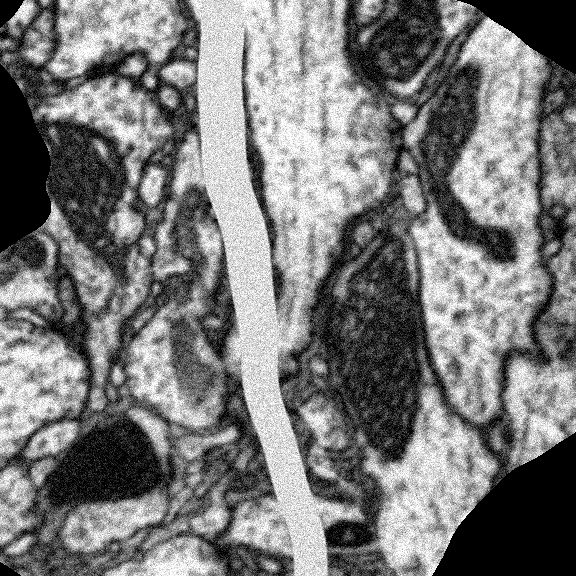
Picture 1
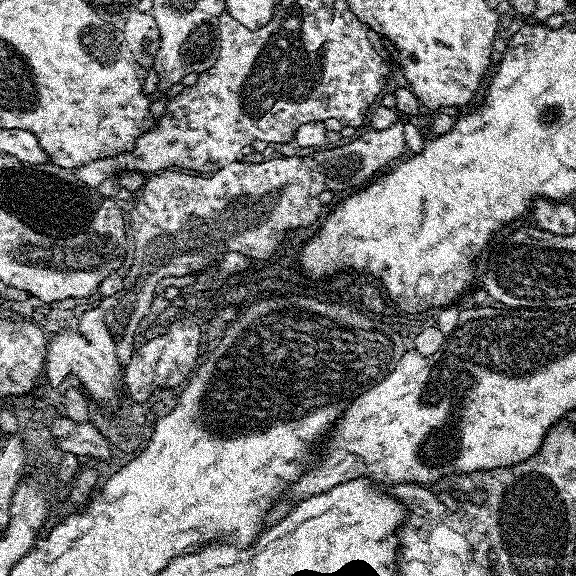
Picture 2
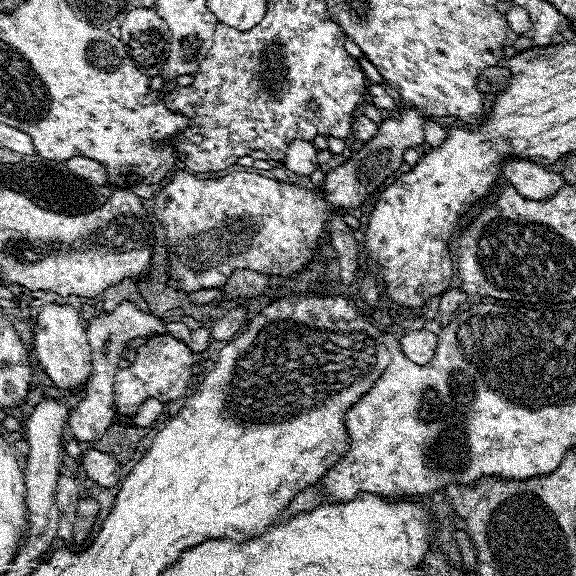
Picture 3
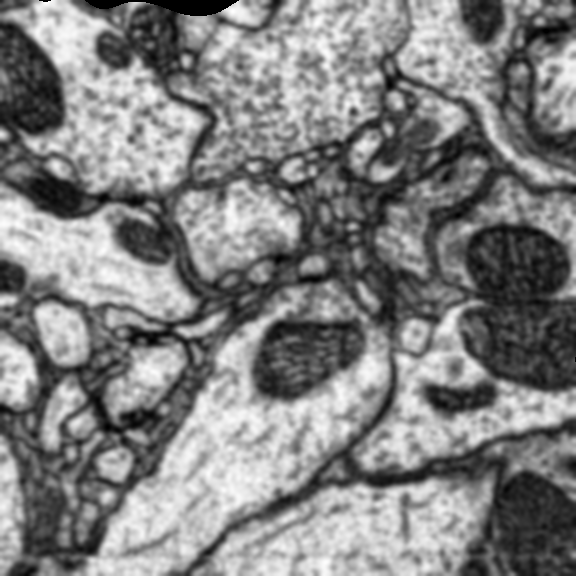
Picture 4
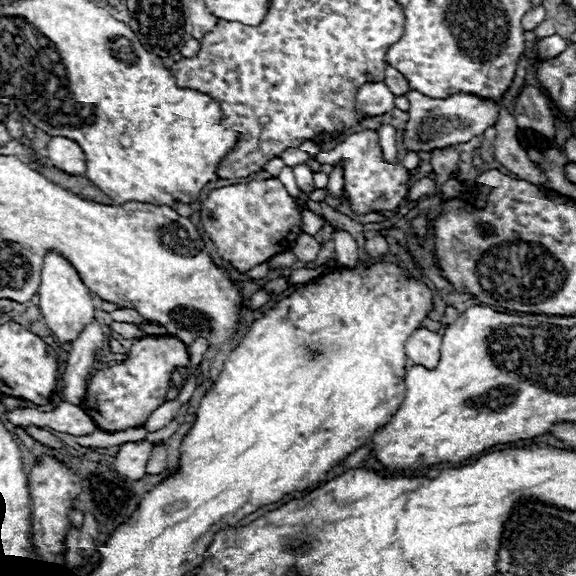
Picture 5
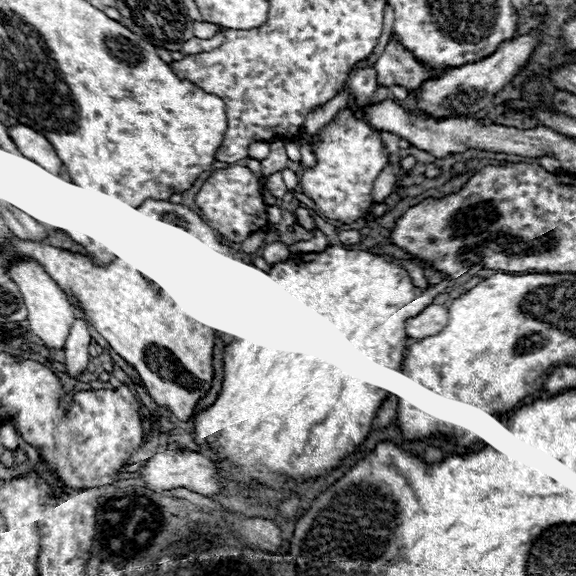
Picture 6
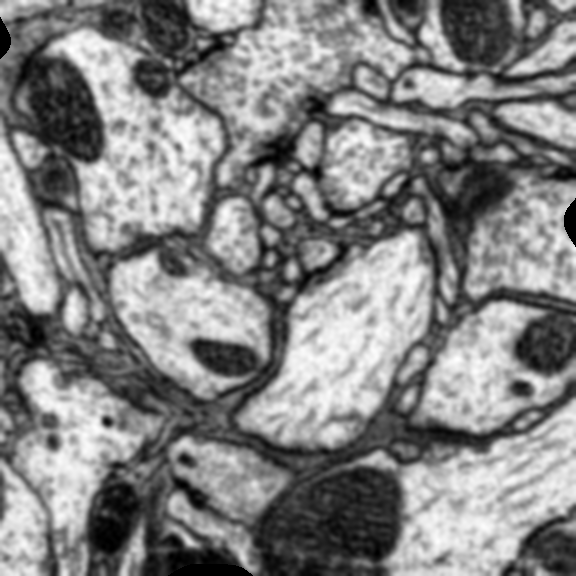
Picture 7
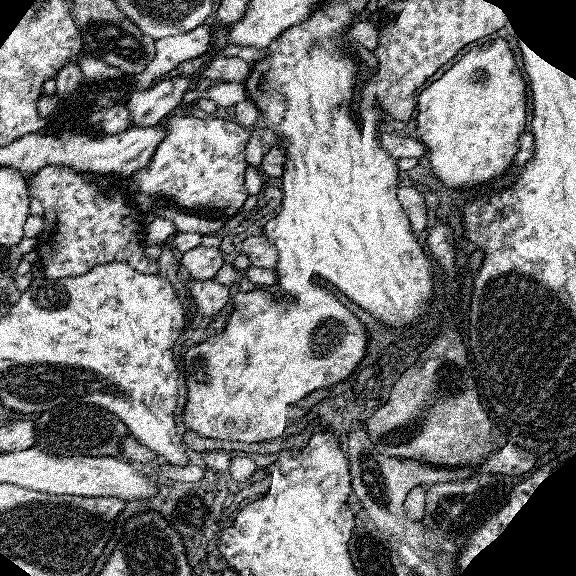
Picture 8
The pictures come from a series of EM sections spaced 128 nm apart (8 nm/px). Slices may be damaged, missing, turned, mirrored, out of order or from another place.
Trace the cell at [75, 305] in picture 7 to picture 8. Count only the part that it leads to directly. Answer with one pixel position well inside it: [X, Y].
[113, 339]

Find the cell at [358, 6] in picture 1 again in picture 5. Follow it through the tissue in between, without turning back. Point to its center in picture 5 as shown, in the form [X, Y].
[464, 33]

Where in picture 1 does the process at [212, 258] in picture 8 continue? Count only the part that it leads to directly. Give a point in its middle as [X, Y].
[154, 177]

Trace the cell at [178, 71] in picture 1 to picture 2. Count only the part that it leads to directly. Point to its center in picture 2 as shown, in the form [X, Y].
[407, 104]

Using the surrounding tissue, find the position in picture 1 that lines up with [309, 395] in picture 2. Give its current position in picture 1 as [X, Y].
[394, 328]

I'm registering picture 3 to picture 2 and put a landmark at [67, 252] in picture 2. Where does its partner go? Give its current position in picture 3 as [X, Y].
[78, 243]

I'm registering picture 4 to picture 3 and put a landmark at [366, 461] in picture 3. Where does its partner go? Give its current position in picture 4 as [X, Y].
[367, 452]

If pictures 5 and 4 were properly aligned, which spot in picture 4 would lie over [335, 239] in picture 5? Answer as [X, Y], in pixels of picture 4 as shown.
[322, 236]

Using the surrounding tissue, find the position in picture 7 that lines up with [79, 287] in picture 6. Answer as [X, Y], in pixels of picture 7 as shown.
[77, 262]

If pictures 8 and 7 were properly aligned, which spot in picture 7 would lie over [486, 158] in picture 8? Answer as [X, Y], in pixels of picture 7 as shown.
[489, 398]

